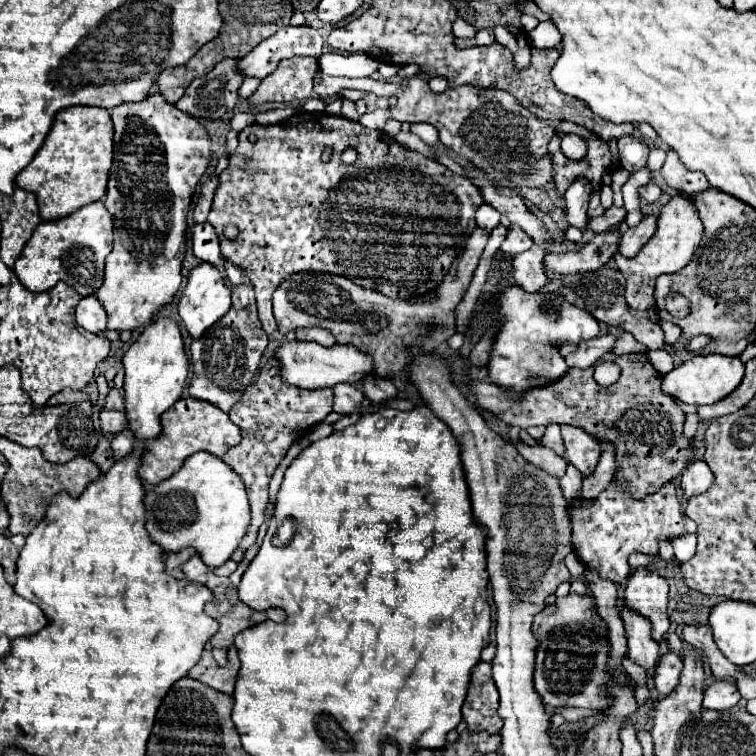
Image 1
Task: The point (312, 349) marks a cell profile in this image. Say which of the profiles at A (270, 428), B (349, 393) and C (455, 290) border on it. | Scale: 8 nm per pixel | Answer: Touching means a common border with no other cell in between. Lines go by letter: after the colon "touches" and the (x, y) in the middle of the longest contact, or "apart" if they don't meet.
A: touches (294, 384)
B: touches (343, 382)
C: touches (360, 350)

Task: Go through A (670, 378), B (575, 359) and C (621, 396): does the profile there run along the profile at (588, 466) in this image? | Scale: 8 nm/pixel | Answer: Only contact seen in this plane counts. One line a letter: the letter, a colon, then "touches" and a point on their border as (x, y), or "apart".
A: apart
B: apart
C: touches (583, 430)

